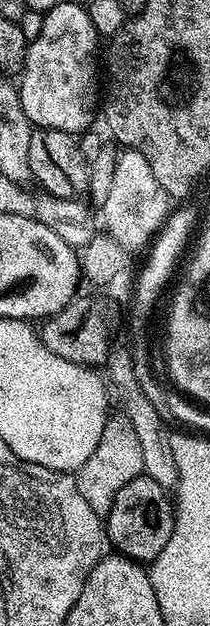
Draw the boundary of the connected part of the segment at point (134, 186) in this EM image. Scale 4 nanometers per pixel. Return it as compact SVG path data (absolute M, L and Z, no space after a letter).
M120 150L116 157L113 186L101 208L104 223L102 226L106 232L110 233L127 252L142 252L159 234L172 210L173 198L169 193L165 193L165 189L161 189L157 177L153 177L149 161L145 161L145 157L141 157L141 153L136 151Z

